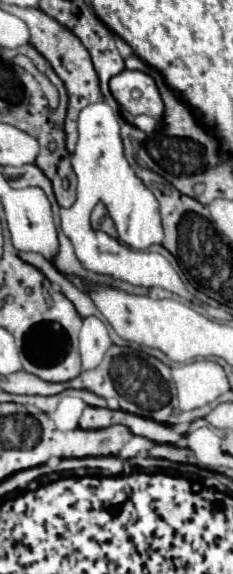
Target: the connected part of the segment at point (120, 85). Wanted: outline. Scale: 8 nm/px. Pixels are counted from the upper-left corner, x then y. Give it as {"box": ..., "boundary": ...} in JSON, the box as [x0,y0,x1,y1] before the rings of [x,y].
{"box":[109,68,165,122],"boundary":[[[125,68],[109,80],[109,90],[129,120],[139,114],[149,114],[157,122],[163,120],[165,104],[155,80],[149,74]]]}

